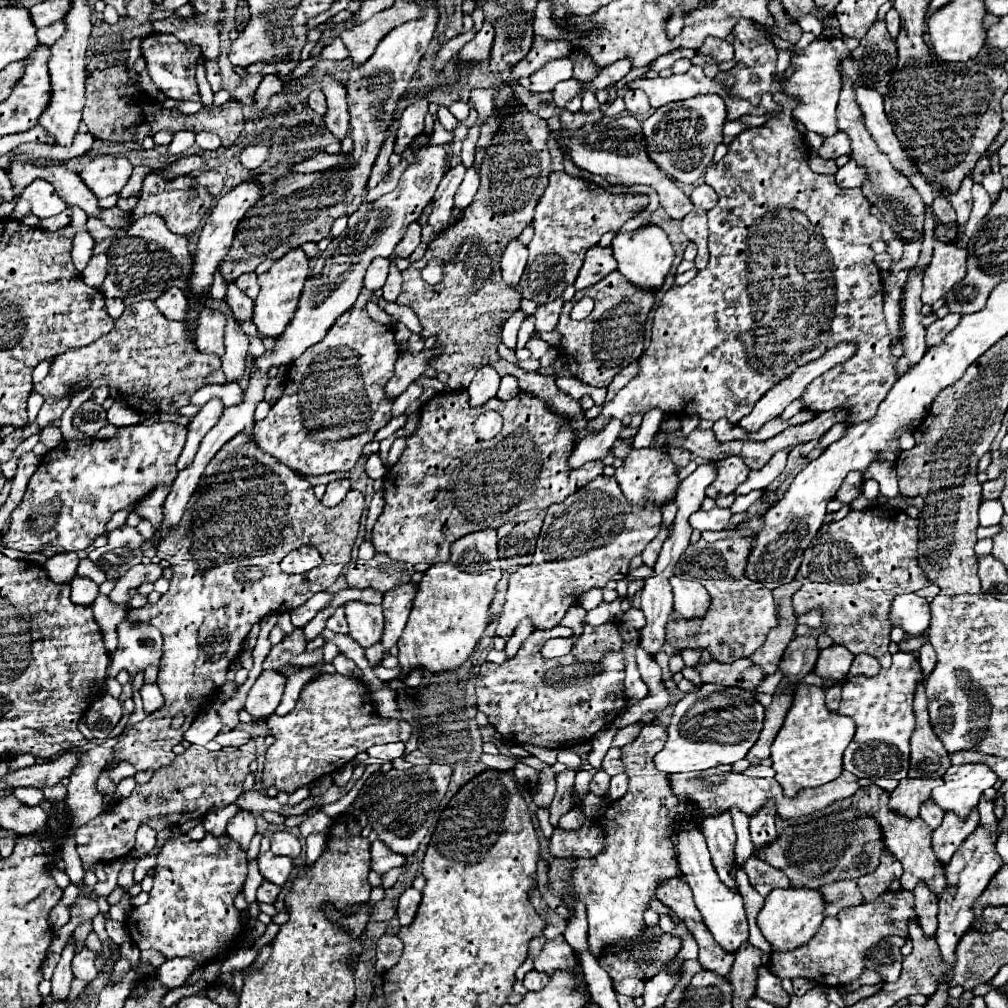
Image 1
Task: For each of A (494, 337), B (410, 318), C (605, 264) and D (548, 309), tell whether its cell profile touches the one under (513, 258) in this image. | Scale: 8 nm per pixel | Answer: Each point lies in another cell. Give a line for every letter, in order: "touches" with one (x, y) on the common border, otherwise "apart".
A: touches (500, 267)
B: apart
C: apart
D: apart

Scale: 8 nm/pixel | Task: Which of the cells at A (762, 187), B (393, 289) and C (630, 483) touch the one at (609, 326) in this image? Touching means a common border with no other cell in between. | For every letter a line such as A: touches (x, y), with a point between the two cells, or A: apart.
A: touches (641, 354)
B: apart
C: apart

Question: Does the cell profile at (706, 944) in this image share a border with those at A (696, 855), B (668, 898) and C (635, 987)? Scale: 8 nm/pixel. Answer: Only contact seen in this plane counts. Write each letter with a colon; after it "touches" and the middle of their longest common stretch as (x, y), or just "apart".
A: touches (715, 940)
B: touches (694, 920)
C: apart

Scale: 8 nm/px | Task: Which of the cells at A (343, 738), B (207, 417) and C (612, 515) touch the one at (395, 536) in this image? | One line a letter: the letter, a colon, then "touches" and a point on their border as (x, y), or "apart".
A: apart
B: apart
C: touches (575, 491)

